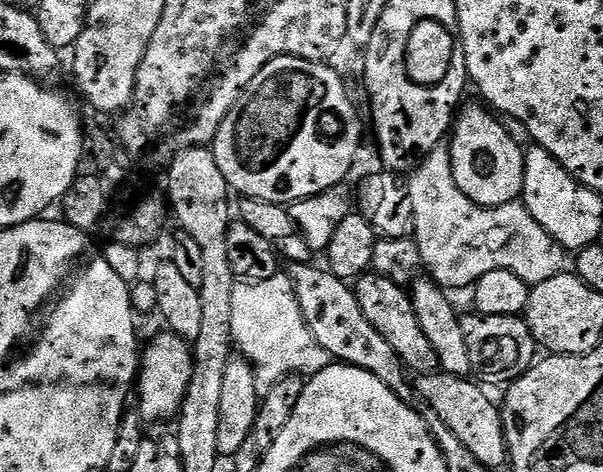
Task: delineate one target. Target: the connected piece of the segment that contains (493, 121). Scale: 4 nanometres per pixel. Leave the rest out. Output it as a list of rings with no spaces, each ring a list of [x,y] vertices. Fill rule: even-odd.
[[[468,109],[465,113],[463,110],[455,120],[450,137],[452,170],[458,187],[474,204],[497,209],[499,205],[513,204],[524,192],[525,150],[520,149],[511,131],[500,122],[503,120],[484,109]]]

